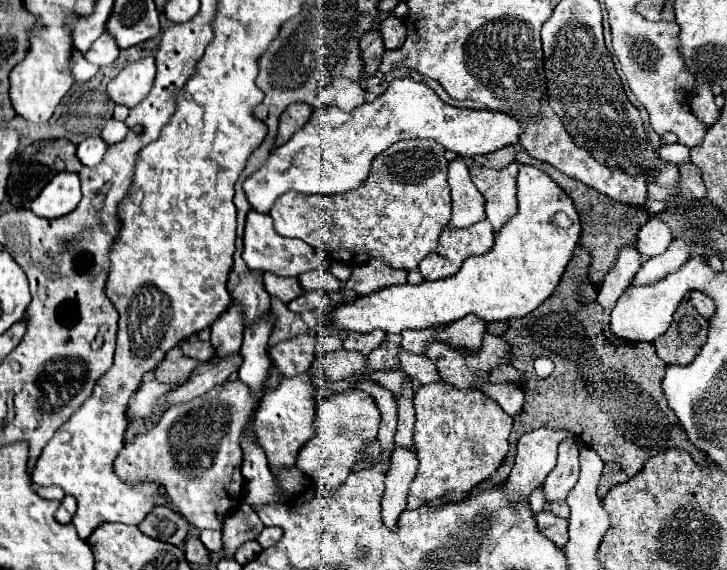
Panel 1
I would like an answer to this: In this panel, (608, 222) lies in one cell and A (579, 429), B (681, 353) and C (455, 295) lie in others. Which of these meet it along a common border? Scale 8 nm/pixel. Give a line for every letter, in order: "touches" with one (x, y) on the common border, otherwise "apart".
A: touches (590, 259)
B: apart
C: touches (563, 192)

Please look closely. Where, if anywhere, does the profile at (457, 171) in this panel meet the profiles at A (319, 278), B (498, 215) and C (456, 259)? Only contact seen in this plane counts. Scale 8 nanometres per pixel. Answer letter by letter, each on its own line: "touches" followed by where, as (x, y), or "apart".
A: apart
B: touches (478, 189)
C: touches (466, 226)

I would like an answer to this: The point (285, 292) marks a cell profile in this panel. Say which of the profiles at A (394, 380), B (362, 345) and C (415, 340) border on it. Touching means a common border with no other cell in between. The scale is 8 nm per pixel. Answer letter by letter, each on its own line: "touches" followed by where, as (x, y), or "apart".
A: apart
B: apart
C: apart

